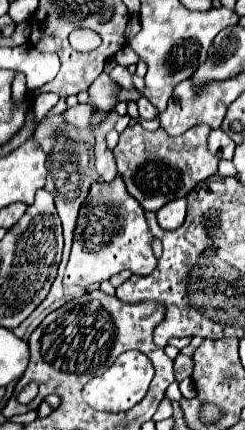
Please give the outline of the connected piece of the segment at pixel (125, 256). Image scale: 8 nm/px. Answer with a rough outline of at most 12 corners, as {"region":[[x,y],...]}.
{"region":[[123,180],[79,212],[63,284],[149,276],[155,238]]}

